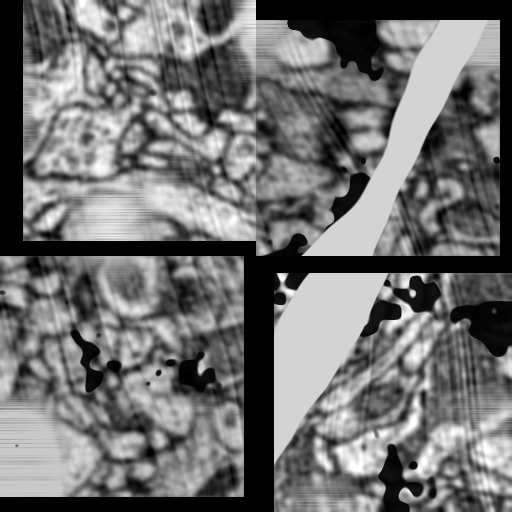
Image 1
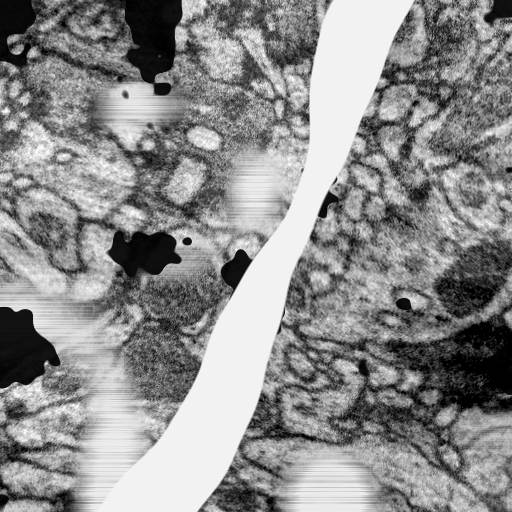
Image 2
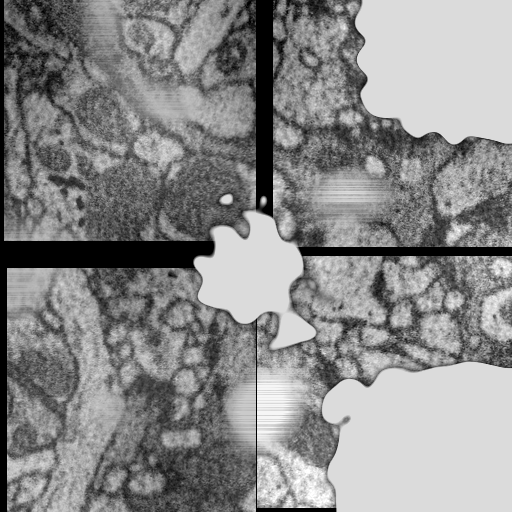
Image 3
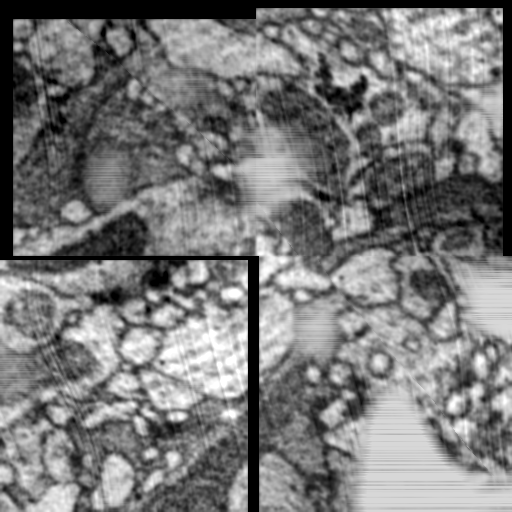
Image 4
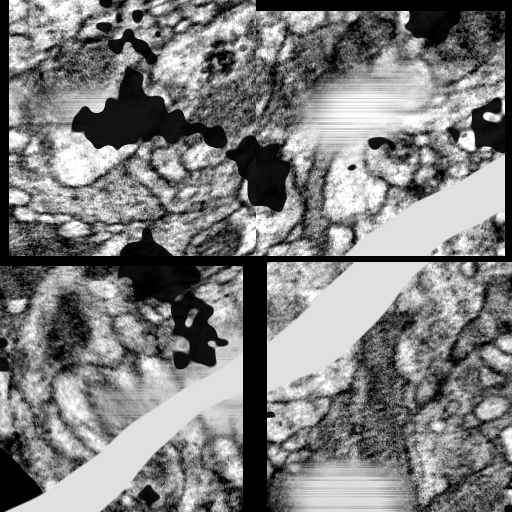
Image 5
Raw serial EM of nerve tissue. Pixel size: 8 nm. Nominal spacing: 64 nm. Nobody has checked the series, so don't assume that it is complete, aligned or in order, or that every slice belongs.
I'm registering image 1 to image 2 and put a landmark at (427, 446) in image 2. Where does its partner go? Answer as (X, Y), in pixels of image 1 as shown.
(200, 177)

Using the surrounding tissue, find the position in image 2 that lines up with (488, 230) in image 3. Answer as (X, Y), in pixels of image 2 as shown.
(266, 29)

